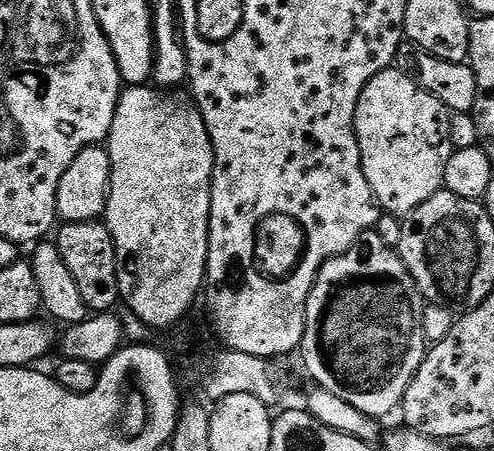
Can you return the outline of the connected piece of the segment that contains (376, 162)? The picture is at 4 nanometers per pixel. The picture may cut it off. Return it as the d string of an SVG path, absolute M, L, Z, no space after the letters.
M399 68L379 72L363 88L355 108L355 132L359 140L361 167L377 205L386 214L404 216L419 204L431 200L442 189L447 160L453 154L449 139L451 111L435 96L431 96L413 78L408 78Z

